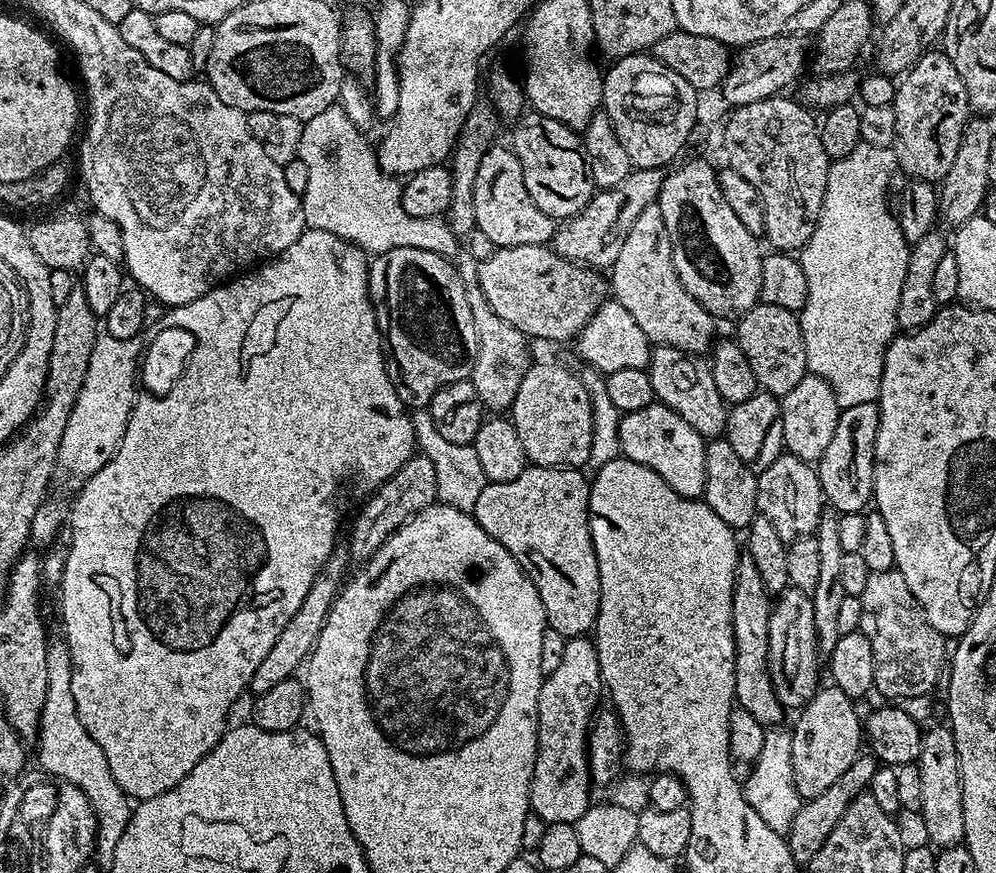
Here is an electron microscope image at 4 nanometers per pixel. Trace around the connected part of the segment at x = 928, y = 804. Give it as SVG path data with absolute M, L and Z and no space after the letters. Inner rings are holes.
M951 727L927 729L920 751L920 773L922 774L922 810L919 819L924 819L924 832L933 840L937 849L957 847L963 841L966 830L966 814L962 804L962 774L960 755L954 742Z

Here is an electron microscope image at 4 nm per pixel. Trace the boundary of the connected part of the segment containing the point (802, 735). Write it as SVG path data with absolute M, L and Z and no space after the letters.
M835 686L821 687L803 705L796 725L791 725L792 765L798 794L812 800L822 790L830 790L862 754L862 716L856 713L857 701Z

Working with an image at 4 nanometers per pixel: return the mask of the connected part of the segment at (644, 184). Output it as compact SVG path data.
M636 168L615 188L600 190L579 215L557 229L552 239L553 251L571 263L580 263L597 270L609 269L618 258L626 234L646 206L657 203L665 173L658 168Z

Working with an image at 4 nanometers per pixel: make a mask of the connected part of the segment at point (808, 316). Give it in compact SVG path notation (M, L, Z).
M862 142L849 156L835 161L828 169L824 209L814 234L798 252L808 287L808 301L798 313L802 338L806 342L808 370L832 387L841 409L879 401L886 350L898 332L898 298L902 298L910 245L902 234L899 219L888 213L888 183L893 173L892 148Z

